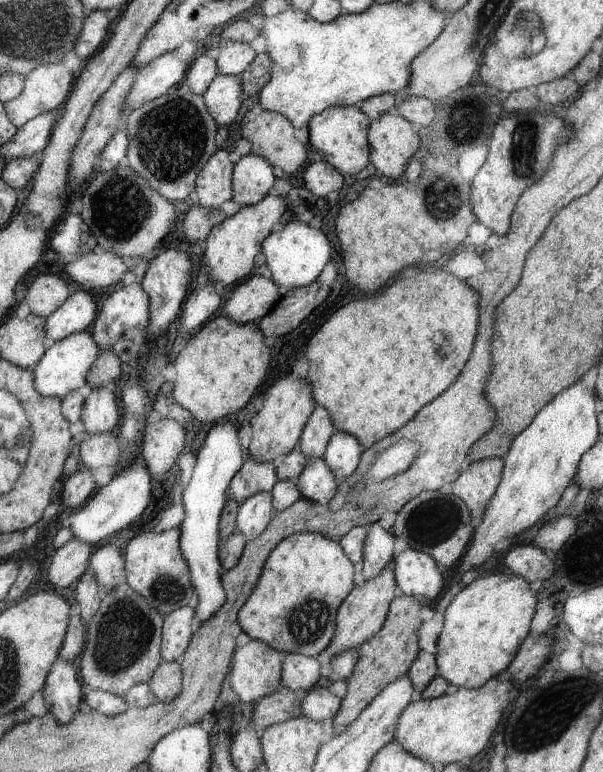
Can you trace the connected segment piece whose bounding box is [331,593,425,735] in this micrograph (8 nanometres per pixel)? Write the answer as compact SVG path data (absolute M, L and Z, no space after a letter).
M401 593L389 604L389 614L384 626L377 632L376 636L362 644L357 650L358 660L354 672L348 680L347 694L342 699L340 710L331 722L332 735L342 734L350 724L359 718L361 712L381 694L386 686L398 677L407 674L414 660L422 651L419 632L422 632L421 614L424 605L423 599Z

